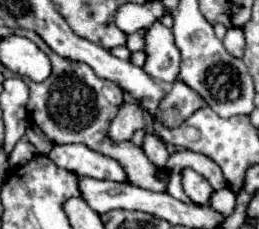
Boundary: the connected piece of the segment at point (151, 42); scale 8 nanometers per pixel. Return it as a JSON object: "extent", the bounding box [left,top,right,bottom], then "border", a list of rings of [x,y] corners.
{"extent":[144,22,180,82],"border":[[[160,22],[148,26],[144,34],[144,52],[146,52],[144,70],[152,78],[162,82],[176,82],[180,50],[174,44],[170,28],[162,26]]]}

